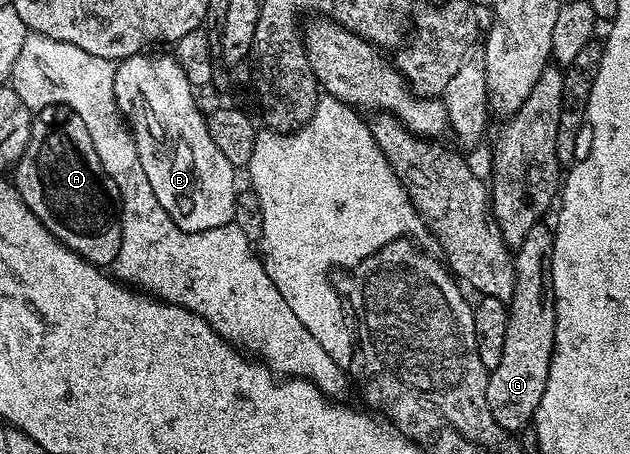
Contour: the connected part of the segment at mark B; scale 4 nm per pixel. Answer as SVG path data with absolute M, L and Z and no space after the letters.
M153 53L132 55L120 60L116 64L117 72L115 73L115 99L125 122L129 124L129 129L133 132L133 140L139 149L139 161L143 161L143 169L147 173L147 181L151 181L151 189L155 189L155 197L159 197L159 205L163 205L163 209L167 209L171 221L175 221L175 225L179 225L179 229L184 231L206 231L207 229L222 227L224 223L231 223L233 222L233 210L235 209L235 201L239 190L237 179L233 176L236 175L235 168L231 165L231 161L227 161L227 157L223 157L219 145L215 145L215 141L211 141L209 120L206 112L204 110L201 112L201 107L197 104L196 97L193 96L196 95L195 89L187 81L187 73L183 73L183 69L177 64L176 58L172 54L149 54Z

